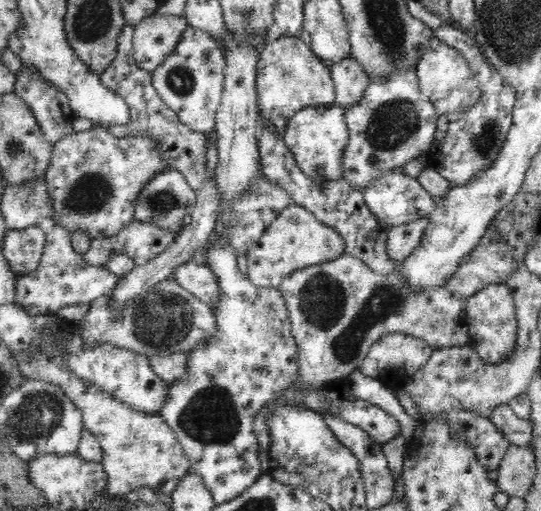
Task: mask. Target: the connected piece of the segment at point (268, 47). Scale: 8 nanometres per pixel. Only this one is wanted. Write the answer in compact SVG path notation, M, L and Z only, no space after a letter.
M281 36L265 42L256 68L259 116L277 127L277 135L285 138L288 120L307 106L323 106L336 101L336 90L327 66L299 36Z

